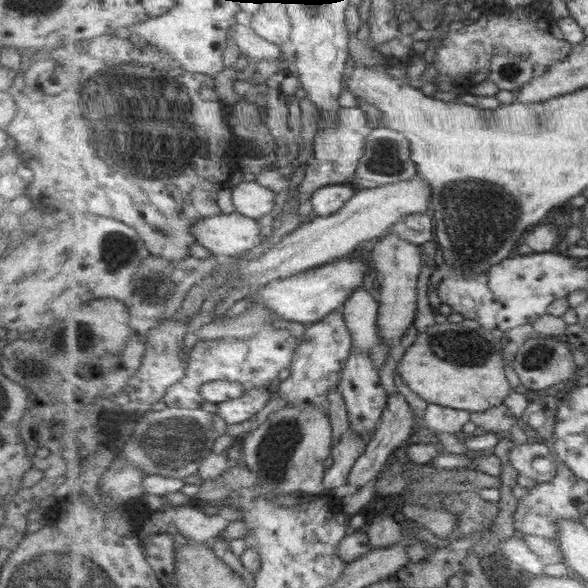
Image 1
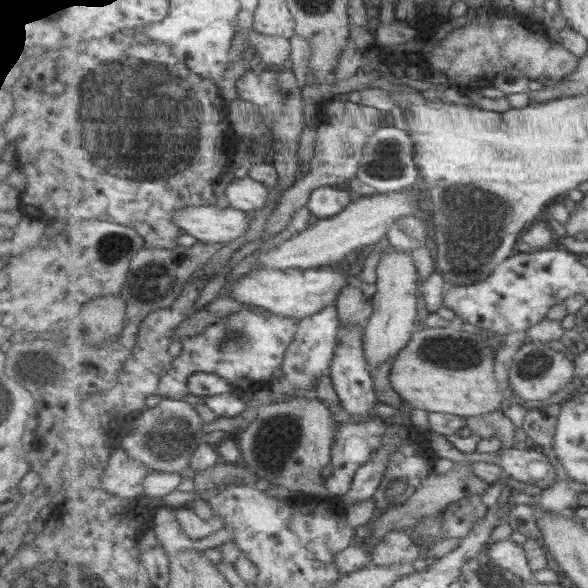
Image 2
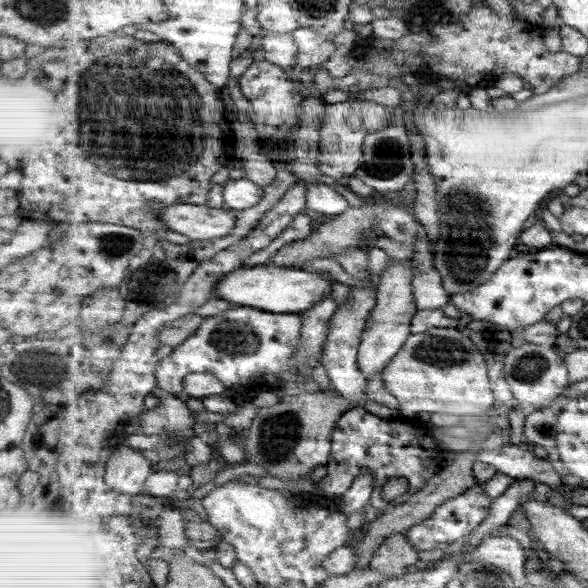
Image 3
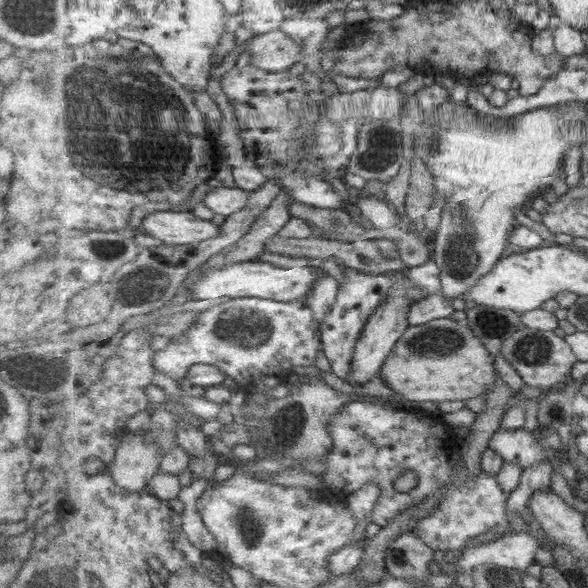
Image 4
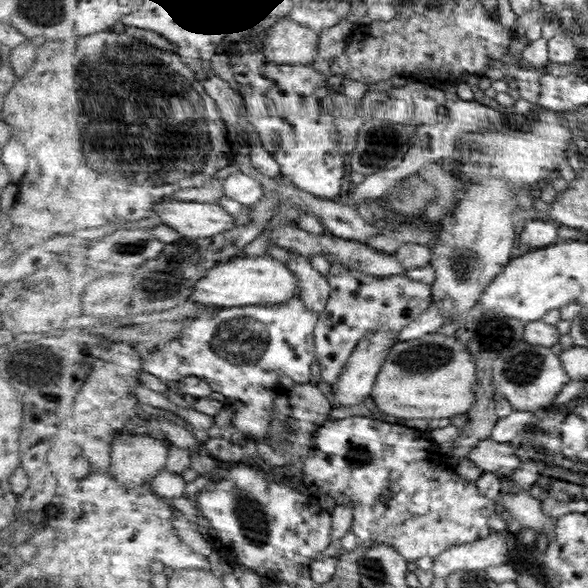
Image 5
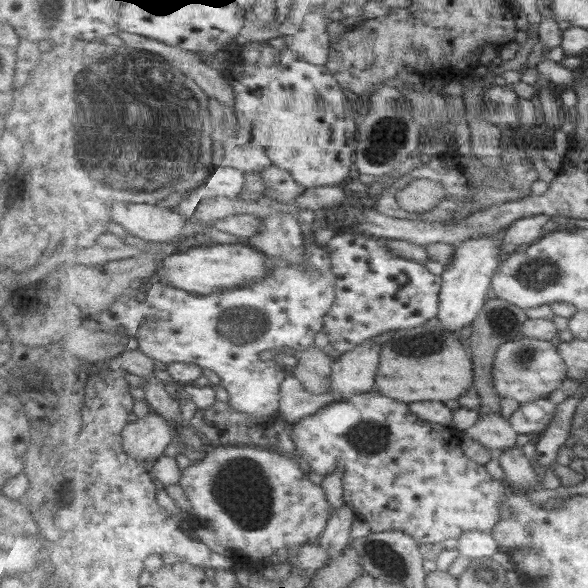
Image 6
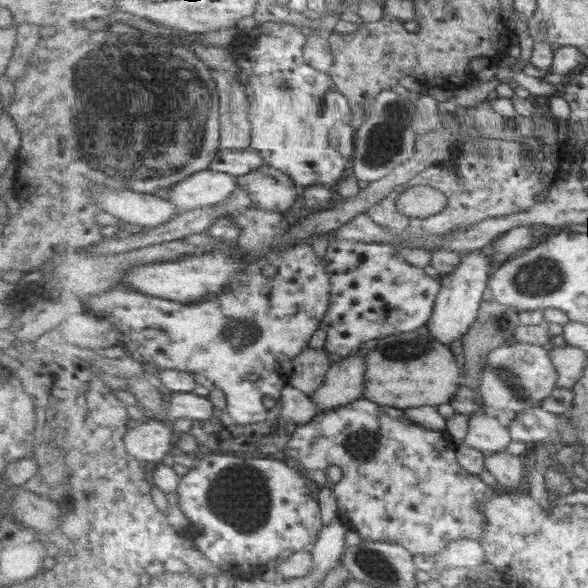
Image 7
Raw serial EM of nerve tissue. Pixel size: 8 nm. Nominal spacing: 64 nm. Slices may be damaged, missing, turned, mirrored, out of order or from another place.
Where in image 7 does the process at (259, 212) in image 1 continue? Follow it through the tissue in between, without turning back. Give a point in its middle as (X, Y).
(206, 188)

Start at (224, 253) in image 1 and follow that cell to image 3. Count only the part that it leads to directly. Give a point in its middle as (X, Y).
(198, 222)

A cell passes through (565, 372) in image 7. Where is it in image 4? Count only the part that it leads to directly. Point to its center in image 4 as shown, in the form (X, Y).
(587, 346)

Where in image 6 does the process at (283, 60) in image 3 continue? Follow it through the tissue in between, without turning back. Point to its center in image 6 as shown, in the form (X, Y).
(311, 41)

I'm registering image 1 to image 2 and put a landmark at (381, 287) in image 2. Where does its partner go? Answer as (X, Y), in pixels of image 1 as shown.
(383, 280)

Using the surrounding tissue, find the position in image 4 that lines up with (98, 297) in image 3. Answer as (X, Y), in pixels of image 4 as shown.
(85, 303)

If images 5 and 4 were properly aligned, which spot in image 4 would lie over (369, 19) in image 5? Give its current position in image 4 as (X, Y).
(364, 15)

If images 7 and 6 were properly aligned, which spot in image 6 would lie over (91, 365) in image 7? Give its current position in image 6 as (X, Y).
(90, 379)

